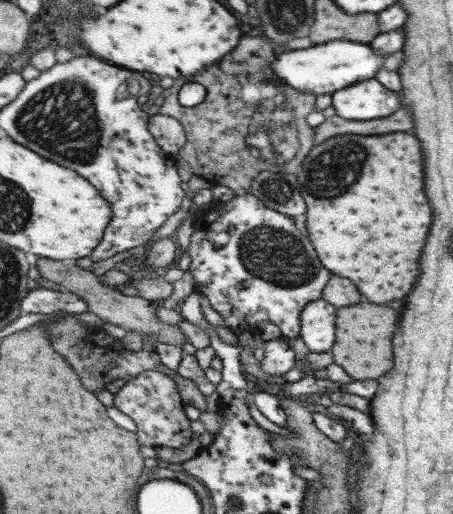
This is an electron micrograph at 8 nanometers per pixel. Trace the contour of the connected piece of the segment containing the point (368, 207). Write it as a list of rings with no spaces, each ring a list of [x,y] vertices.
[[[406,132],[384,136],[340,134],[314,145],[296,175],[301,195],[308,204],[308,236],[312,236],[312,244],[316,244],[316,252],[320,252],[324,266],[332,268],[338,276],[350,278],[362,296],[374,304],[404,298],[416,282],[420,250],[432,222],[432,212],[422,190],[418,140]]]

